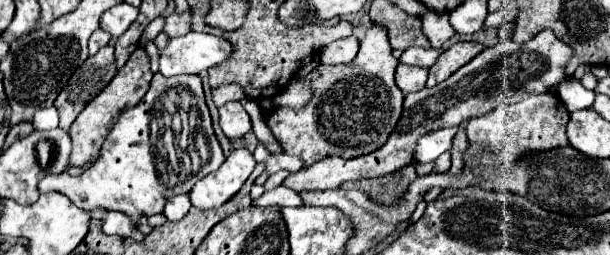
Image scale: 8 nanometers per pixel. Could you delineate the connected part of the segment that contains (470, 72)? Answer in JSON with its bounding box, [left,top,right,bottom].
[282,30,572,192]

